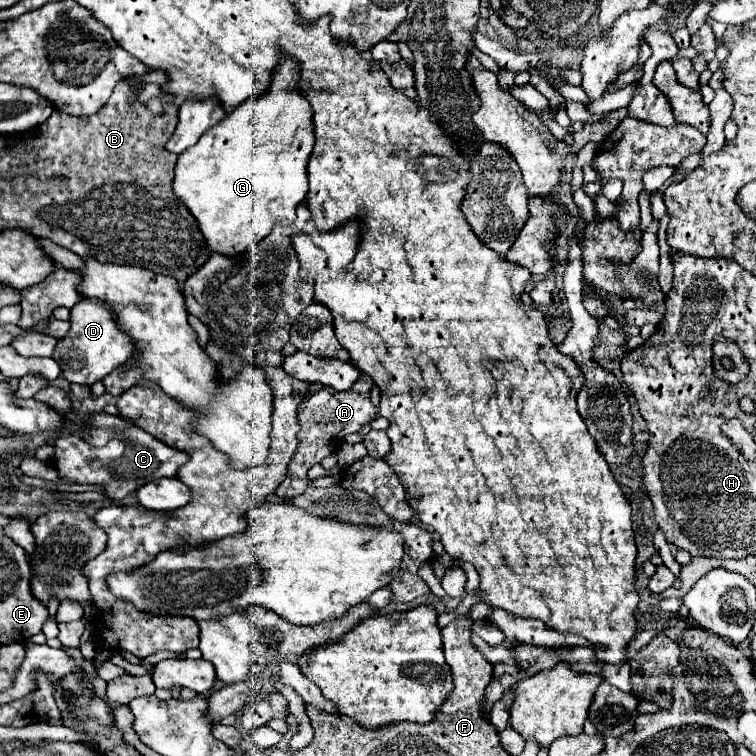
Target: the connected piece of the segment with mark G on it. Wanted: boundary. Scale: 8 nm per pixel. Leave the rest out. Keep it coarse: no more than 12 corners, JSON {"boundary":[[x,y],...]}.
{"boundary":[[280,57],[178,155],[172,191],[210,251],[292,225],[312,109]]}

